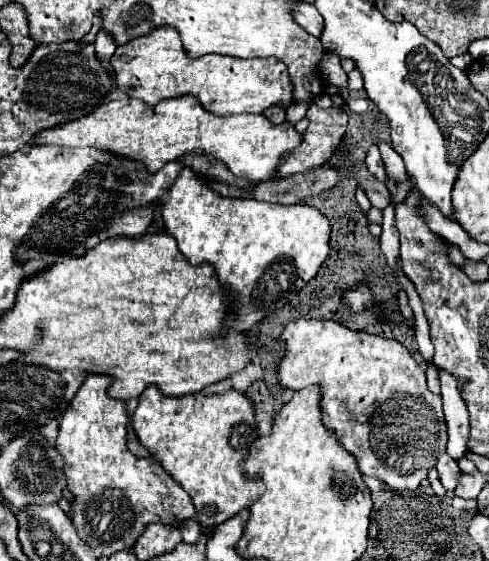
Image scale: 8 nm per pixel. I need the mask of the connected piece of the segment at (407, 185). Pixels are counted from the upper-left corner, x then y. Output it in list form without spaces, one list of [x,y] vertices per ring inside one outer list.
[[[386,177],[386,181],[384,181],[384,185],[388,187],[388,191],[390,191],[390,203],[394,203],[394,205],[404,203],[404,201],[406,201],[406,197],[408,197],[408,193],[414,189],[412,181],[394,183],[394,181],[390,181],[388,177]]]

